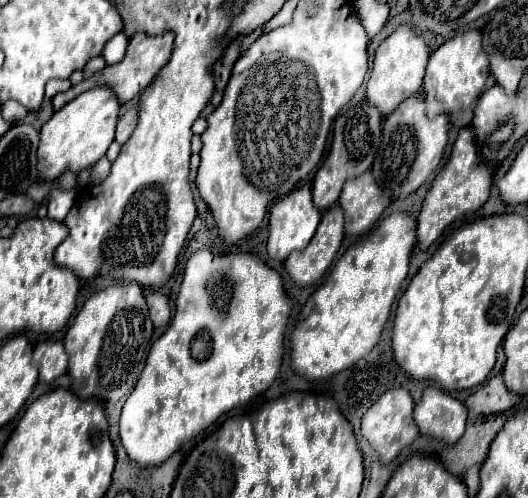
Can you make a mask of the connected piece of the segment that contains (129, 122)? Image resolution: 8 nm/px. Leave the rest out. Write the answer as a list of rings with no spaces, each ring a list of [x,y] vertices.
[[[137,105],[131,107],[125,115],[119,117],[119,123],[117,123],[117,137],[115,137],[115,139],[123,145],[123,143],[129,139],[129,135],[133,133],[135,125],[137,125]]]

